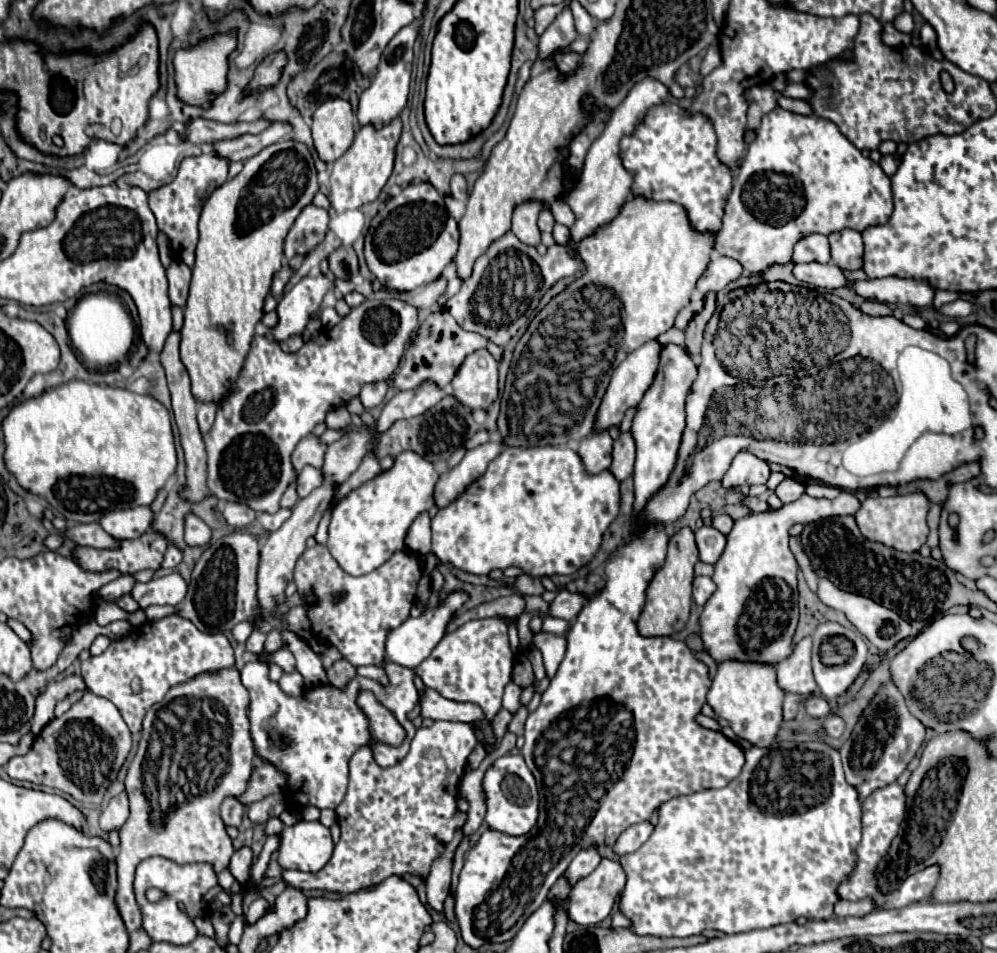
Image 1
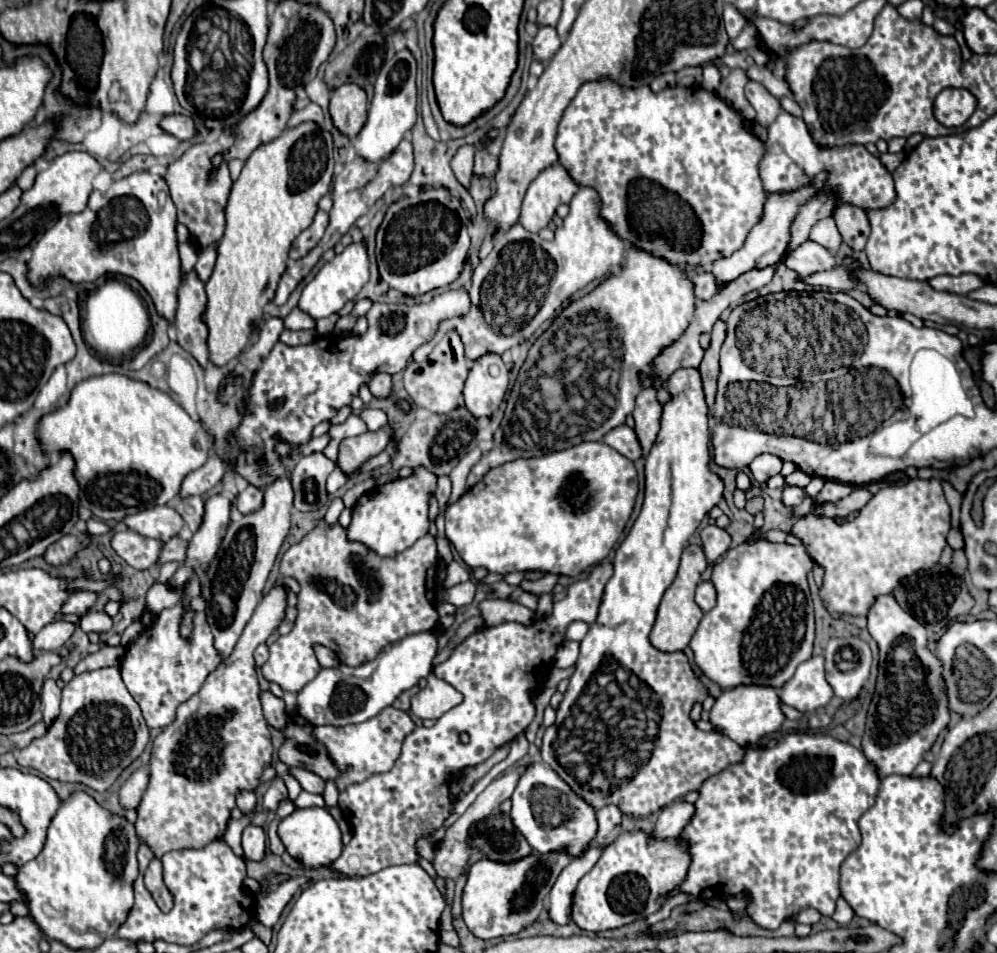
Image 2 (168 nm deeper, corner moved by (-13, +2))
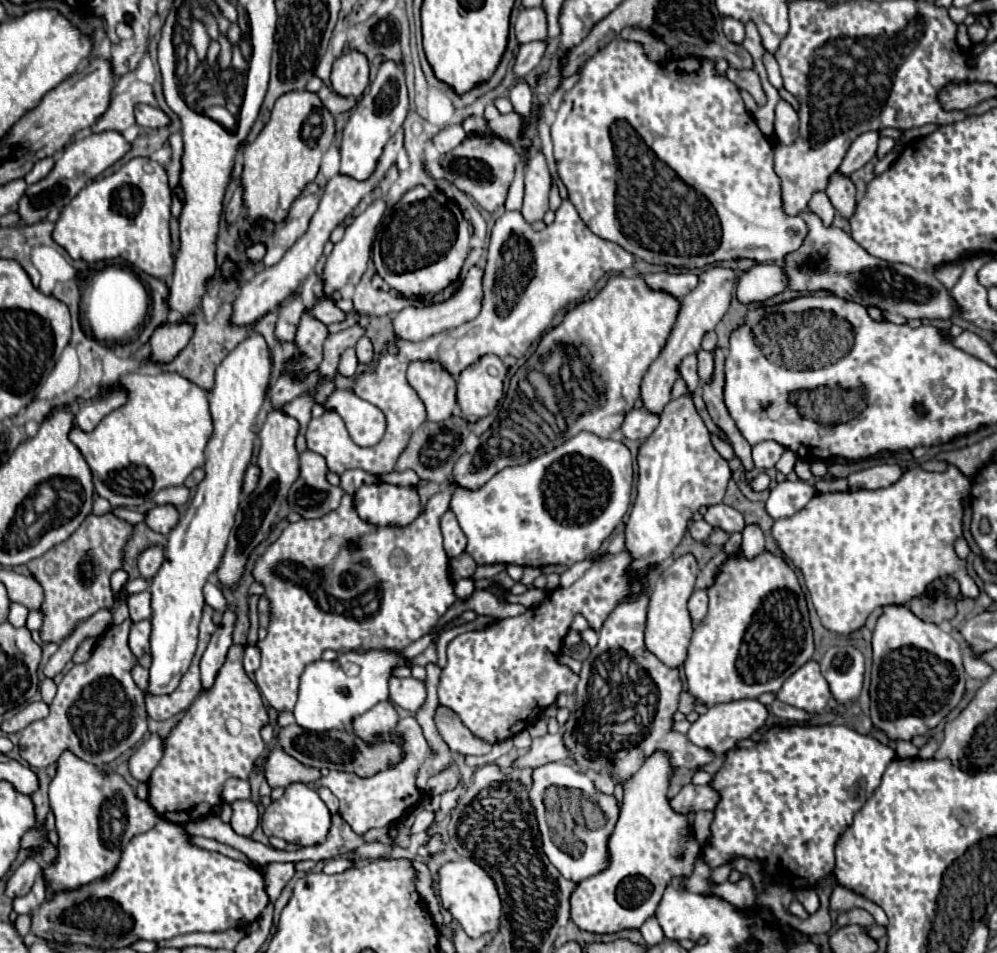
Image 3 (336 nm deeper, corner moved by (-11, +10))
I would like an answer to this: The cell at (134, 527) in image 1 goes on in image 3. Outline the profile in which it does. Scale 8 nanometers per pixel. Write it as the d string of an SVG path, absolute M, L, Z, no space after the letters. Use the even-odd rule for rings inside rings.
M156 505L154 509L148 511L146 517L146 525L162 535L168 535L176 523L178 523L178 509L174 505Z

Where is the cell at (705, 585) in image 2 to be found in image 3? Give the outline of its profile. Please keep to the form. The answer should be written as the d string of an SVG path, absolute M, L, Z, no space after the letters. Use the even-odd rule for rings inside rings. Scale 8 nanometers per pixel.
M694 591L690 601L688 601L688 611L690 611L690 617L692 617L692 623L700 623L708 611L708 597L706 597L706 591Z

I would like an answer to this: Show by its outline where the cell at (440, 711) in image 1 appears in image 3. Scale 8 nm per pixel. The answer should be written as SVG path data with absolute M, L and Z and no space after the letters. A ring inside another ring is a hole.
M390 677L388 685L390 685L390 701L394 705L408 709L412 713L416 713L424 705L426 687L422 681L416 681L414 677L408 677L408 679Z

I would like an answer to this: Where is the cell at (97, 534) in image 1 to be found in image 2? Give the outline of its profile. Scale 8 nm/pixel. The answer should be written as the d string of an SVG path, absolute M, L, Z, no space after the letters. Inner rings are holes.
M130 529L116 531L110 541L112 549L134 569L150 569L158 555L160 555L160 543L150 537L142 537Z

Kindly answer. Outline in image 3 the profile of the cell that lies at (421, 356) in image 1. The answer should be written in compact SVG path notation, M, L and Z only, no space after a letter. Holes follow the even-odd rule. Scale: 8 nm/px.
M414 361L408 369L408 381L422 397L428 419L440 423L456 413L456 379L428 361Z

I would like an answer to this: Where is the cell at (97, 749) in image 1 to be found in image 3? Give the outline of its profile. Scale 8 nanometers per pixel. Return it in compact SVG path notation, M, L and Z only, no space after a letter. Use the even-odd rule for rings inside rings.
M126 619L120 625L110 625L92 649L86 663L74 665L58 683L58 693L50 703L46 719L30 723L20 733L20 757L30 767L54 765L64 749L74 749L78 757L94 765L106 765L118 755L134 747L148 731L148 713L144 705L144 693L132 679L136 665L150 667L150 657L134 657L128 647L128 631L132 621Z

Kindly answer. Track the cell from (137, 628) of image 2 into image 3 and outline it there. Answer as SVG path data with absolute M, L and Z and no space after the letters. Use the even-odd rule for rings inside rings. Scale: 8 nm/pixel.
M142 591L128 597L128 607L130 607L130 619L134 623L148 619L150 617L150 591Z

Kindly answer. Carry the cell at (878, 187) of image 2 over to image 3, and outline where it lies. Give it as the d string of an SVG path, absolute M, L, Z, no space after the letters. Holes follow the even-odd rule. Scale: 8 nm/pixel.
M780 99L776 105L776 121L774 121L774 131L780 143L790 145L794 141L794 137L798 135L798 115L794 111L794 107Z

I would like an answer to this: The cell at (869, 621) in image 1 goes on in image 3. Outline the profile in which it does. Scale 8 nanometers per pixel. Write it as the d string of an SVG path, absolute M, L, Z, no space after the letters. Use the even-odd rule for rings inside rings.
M888 605L876 623L872 649L870 717L892 739L910 741L914 735L924 735L960 703L966 691L960 643L938 625L918 619L906 607Z

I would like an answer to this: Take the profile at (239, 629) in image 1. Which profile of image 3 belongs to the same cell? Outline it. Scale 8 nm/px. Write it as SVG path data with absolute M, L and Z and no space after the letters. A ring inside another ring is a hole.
M240 645L230 647L214 689L202 691L184 719L164 739L164 757L148 781L148 801L166 821L184 825L192 819L210 815L222 799L222 785L226 779L248 779L256 759L264 753L260 729L268 721L268 711L258 687L242 669L242 653L244 649Z

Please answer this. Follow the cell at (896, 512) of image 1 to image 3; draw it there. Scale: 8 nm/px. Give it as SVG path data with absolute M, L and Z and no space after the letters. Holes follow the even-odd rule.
M948 465L946 471L942 473L928 473L928 471L922 471L920 467L910 467L902 477L900 481L896 481L894 485L886 487L886 489L860 489L860 491L846 491L846 493L818 493L810 499L810 503L800 509L794 517L788 517L788 519L778 519L774 521L772 525L772 537L778 545L778 549L782 551L782 555L794 563L796 569L800 569L804 581L806 581L806 587L810 591L810 597L812 597L812 603L814 603L814 609L822 621L822 625L832 631L832 633L838 633L838 635L852 635L854 631L862 629L866 625L866 619L868 615L876 609L876 607L886 607L886 605L904 605L908 603L910 599L914 597L920 597L926 587L936 581L936 579L946 579L946 577L954 577L958 583L960 583L960 589L964 595L976 599L978 597L978 587L974 583L974 579L968 575L968 569L966 569L966 561L960 559L954 551L954 541L958 537L962 537L962 515L964 515L964 507L962 507L962 501L970 495L970 479L954 465Z

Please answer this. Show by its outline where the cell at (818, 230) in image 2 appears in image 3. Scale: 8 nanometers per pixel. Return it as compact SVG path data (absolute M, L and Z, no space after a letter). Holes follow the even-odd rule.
M816 191L808 203L808 209L814 209L814 213L818 213L818 217L822 217L824 225L830 225L834 219L834 207L828 199L828 195L824 191Z

